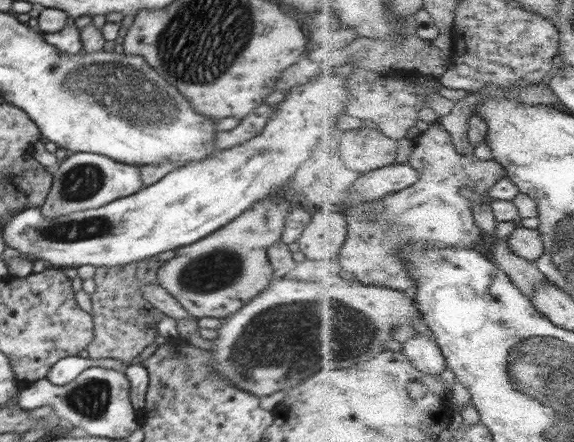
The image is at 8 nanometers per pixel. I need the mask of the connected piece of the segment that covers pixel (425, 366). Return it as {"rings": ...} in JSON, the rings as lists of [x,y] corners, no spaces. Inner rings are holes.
{"rings":[[[416,336],[403,344],[403,351],[411,358],[413,364],[425,374],[443,374],[447,370],[448,360],[437,339],[429,336]]]}

